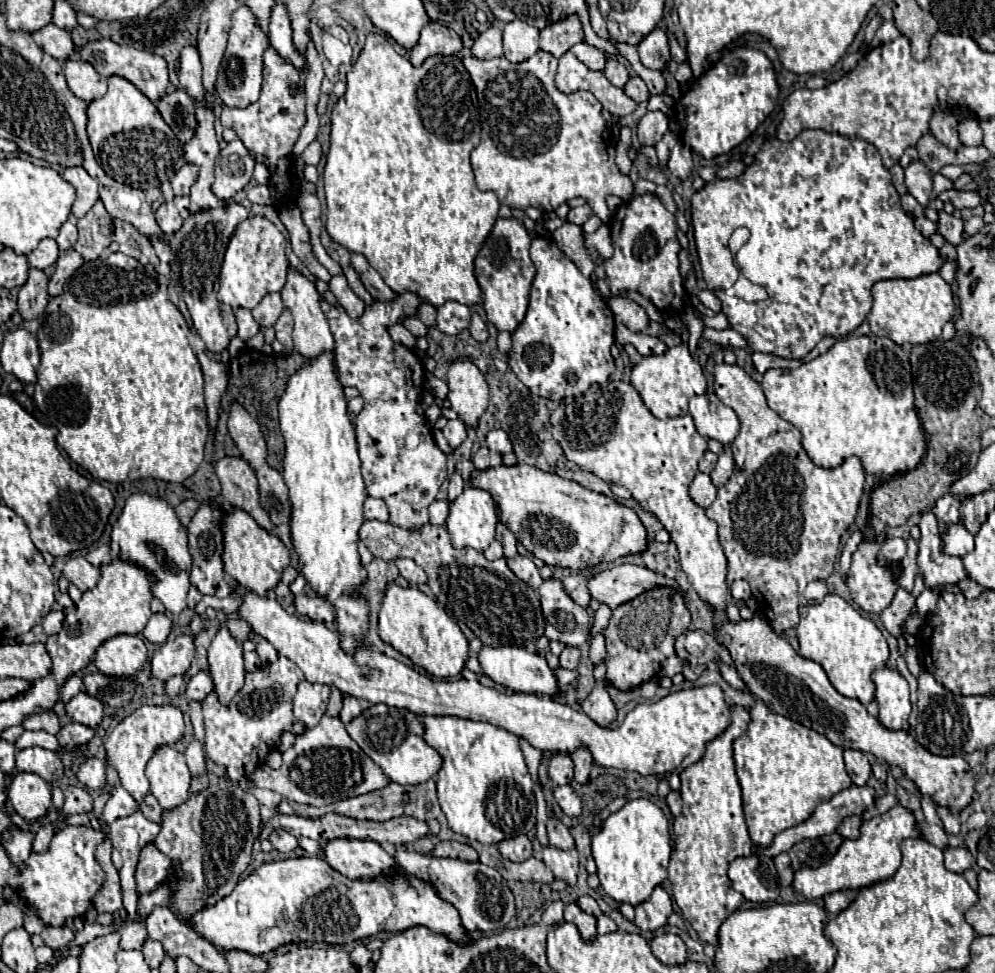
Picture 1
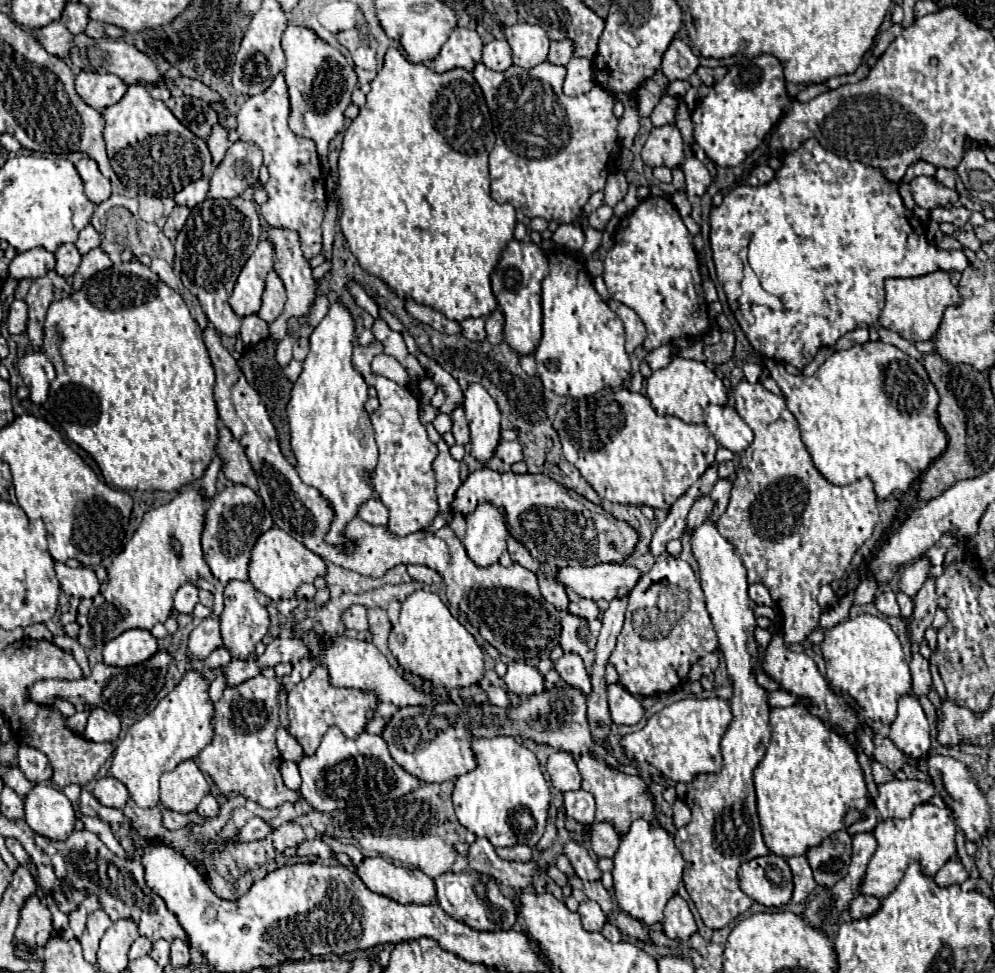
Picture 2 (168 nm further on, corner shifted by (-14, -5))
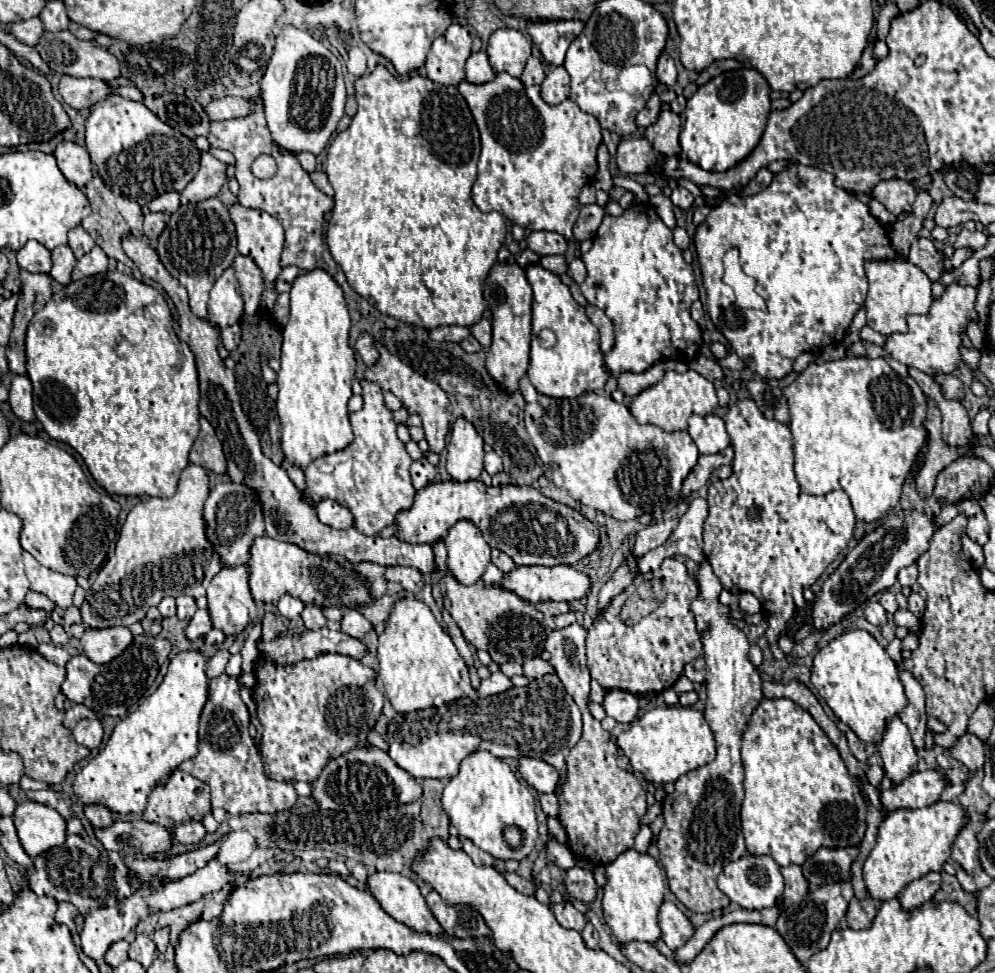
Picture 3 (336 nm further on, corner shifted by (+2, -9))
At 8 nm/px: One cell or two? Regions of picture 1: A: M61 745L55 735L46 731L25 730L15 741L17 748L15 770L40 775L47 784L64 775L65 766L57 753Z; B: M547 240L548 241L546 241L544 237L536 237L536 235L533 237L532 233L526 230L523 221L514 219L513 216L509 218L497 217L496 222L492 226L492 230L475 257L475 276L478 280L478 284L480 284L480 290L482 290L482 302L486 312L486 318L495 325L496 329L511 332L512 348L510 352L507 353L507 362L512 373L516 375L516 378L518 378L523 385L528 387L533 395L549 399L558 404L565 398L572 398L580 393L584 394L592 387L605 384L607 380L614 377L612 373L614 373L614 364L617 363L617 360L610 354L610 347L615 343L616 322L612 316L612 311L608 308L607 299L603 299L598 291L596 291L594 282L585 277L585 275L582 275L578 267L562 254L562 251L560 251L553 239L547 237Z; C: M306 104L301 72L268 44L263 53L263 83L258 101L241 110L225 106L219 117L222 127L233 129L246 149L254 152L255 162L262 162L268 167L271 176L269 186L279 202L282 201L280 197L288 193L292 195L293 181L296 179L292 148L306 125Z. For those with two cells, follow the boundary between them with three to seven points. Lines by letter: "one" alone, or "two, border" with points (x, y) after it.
A: two, border (17, 750), (29, 746), (41, 746), (56, 751)
B: two, border (532, 236), (528, 254), (535, 267), (535, 275), (531, 282), (525, 314), (511, 332)
C: one

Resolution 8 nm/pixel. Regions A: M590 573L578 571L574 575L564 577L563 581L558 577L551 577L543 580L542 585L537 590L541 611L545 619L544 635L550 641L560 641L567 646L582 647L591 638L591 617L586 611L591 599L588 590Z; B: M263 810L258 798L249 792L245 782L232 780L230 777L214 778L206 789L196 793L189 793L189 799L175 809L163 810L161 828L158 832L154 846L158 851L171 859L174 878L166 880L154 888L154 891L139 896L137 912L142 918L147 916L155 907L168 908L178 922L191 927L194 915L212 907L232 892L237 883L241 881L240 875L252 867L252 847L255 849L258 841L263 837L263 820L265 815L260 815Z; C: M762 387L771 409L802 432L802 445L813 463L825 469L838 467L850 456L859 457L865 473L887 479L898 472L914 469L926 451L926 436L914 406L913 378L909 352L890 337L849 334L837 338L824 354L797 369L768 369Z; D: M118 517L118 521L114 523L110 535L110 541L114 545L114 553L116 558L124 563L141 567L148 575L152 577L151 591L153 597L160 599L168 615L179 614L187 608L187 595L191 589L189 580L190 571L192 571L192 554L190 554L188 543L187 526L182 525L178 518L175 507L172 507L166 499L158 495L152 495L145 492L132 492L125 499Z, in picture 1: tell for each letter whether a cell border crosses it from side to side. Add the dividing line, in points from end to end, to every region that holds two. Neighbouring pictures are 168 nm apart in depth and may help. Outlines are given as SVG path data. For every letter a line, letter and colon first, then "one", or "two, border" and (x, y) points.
A: two, border (562, 581), (565, 592), (585, 609)
B: one
C: one
D: one

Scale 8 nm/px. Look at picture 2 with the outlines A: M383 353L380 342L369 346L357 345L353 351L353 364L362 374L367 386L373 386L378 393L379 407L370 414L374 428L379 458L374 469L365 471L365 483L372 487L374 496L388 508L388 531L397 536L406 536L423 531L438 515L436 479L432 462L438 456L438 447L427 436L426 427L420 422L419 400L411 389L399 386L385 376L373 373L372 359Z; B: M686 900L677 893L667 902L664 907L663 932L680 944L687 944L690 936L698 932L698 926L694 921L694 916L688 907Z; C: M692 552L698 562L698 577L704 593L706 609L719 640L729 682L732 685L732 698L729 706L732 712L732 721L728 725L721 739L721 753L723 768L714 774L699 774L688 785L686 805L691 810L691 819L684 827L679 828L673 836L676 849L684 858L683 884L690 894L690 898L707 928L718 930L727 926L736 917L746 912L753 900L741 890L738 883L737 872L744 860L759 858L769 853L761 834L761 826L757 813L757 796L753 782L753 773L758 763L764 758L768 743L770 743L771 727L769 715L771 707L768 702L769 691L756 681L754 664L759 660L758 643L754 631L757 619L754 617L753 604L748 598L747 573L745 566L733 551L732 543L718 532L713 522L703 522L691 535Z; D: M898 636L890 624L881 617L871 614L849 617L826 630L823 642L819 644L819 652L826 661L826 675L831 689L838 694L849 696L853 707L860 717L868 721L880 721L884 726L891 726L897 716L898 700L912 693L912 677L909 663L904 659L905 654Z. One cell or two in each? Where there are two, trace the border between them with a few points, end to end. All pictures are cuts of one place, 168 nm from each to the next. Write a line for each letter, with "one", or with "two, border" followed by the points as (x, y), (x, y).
A: one
B: one
C: one
D: one

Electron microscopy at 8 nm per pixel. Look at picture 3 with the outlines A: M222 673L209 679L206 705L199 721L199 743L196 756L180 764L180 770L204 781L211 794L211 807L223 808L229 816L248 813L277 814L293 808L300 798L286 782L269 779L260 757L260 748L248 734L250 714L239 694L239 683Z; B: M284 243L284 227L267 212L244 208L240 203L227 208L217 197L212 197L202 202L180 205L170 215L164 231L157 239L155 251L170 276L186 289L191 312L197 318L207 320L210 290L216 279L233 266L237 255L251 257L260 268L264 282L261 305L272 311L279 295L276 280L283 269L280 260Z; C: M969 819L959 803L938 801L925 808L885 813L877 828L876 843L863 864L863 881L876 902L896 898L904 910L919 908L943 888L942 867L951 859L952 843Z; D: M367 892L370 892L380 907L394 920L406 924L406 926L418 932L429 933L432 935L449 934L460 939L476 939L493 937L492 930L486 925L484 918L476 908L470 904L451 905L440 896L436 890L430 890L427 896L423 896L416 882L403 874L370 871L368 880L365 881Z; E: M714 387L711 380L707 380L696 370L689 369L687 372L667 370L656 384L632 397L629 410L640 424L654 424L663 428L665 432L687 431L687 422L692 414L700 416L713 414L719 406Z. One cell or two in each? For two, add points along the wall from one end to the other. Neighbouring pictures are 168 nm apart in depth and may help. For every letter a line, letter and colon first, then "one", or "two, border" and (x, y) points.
A: one
B: two, border (229, 208), (228, 214), (235, 227), (236, 246), (239, 254)
C: two, border (941, 872), (935, 870), (928, 871), (914, 879), (896, 896)
D: two, border (425, 897), (425, 904), (445, 932)
E: one

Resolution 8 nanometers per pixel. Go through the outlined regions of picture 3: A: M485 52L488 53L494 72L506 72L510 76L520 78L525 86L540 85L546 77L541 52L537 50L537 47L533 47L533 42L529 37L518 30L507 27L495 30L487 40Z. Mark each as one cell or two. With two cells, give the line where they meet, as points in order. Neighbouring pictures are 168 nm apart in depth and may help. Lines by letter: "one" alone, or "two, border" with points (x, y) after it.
A: two, border (533, 47), (530, 50), (520, 77)

